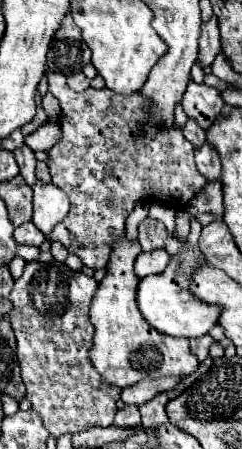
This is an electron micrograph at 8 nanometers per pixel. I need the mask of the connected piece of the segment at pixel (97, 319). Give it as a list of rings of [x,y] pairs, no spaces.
[[[127,238],[119,240],[113,246],[113,256],[109,258],[107,264],[107,276],[99,282],[89,312],[91,324],[95,326],[89,360],[107,384],[115,384],[119,388],[133,386],[143,378],[165,378],[165,376],[185,378],[199,366],[197,356],[191,354],[189,350],[187,338],[171,338],[157,332],[155,328],[149,328],[141,312],[137,312],[135,290],[139,278],[133,272],[133,262],[139,252],[141,246],[137,242],[135,244],[127,242]]]

